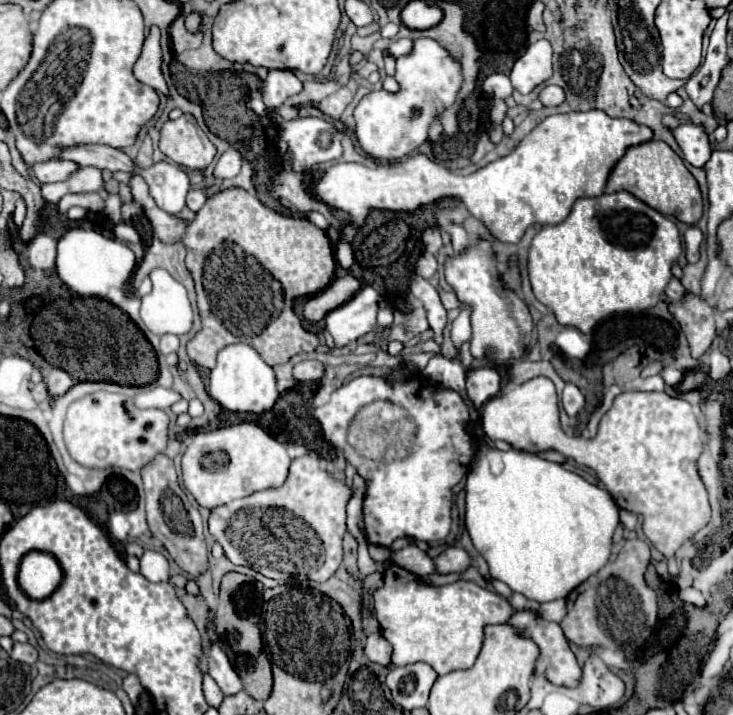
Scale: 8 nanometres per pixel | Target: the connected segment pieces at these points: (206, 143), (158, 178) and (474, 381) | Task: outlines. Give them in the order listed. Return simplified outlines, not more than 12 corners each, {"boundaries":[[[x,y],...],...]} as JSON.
{"boundaries":[[[189,115],[167,119],[159,149],[175,163],[205,169],[217,155]],[[167,161],[137,169],[157,207],[177,215],[189,177]],[[495,369],[467,375],[467,391],[475,407],[499,393]]]}

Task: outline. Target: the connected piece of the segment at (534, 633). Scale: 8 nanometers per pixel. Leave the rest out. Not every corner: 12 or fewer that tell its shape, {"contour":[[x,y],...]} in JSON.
{"contour":[[529,611],[509,623],[539,645],[551,683],[577,685],[581,667],[559,623]]}

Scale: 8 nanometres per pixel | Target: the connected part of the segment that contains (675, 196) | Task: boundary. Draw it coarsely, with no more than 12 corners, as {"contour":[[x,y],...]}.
{"contour":[[663,141],[633,145],[607,193],[629,191],[695,225],[701,191]]}

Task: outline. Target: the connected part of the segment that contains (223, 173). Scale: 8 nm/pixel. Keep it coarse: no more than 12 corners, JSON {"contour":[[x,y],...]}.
{"contour":[[235,147],[219,157],[213,177],[231,179],[241,171],[243,155]]}

